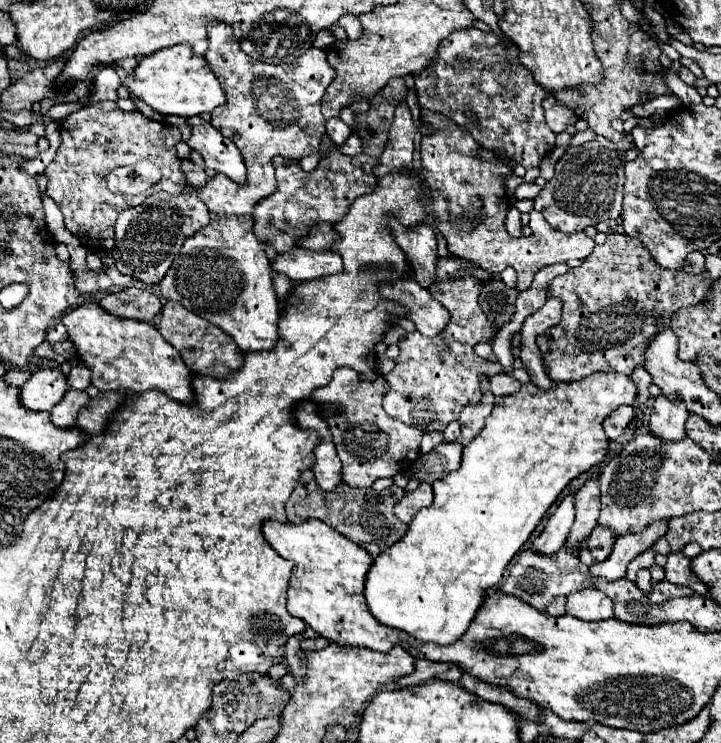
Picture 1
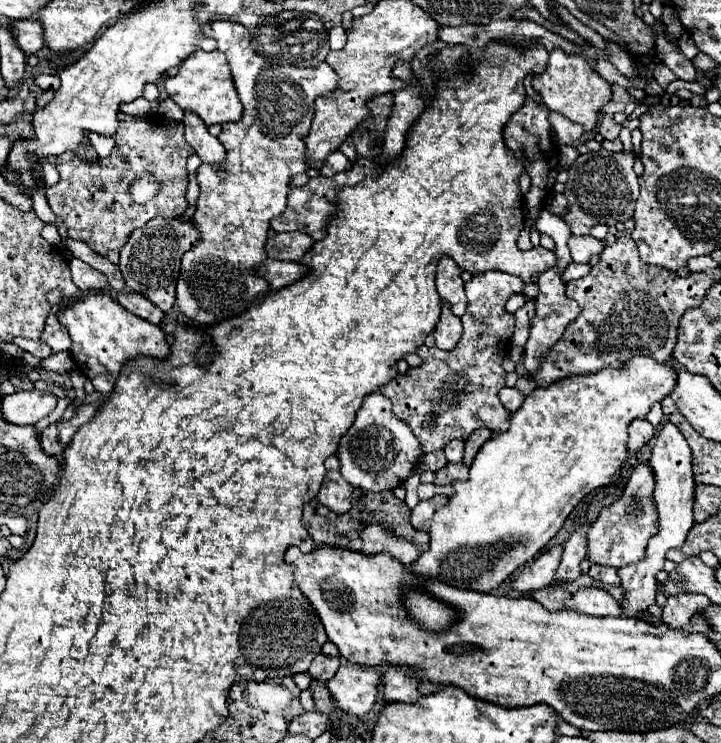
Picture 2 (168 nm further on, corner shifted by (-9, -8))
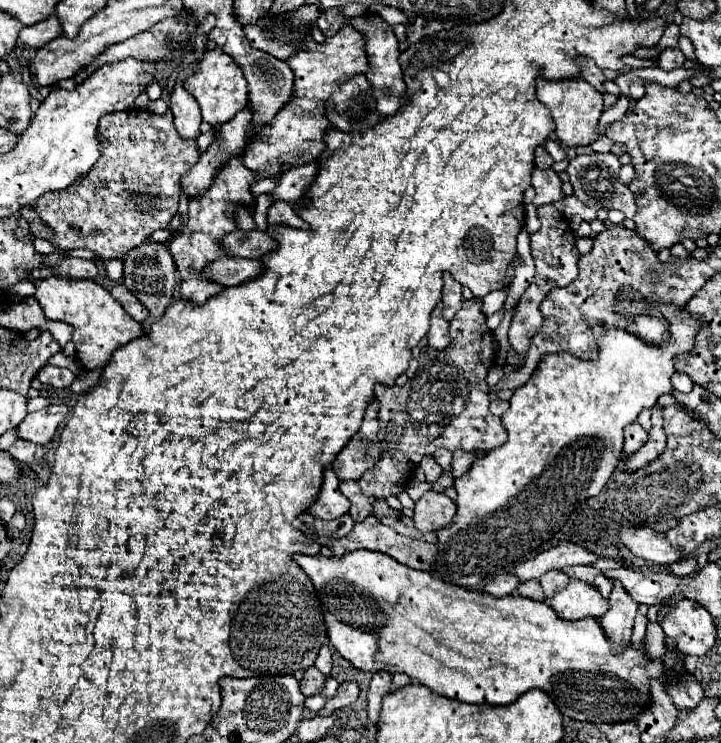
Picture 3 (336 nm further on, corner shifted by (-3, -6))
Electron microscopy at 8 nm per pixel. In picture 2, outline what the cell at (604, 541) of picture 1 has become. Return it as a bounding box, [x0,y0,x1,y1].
[580,559,620,585]

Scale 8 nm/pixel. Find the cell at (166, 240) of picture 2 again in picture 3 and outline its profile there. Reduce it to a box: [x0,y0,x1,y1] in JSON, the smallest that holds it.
[124,243,176,319]

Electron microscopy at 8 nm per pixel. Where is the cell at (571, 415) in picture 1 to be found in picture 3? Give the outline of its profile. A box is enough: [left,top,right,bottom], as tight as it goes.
[436,303,702,589]

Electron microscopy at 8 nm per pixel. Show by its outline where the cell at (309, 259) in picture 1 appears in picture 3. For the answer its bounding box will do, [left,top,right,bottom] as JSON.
[202,257,262,287]

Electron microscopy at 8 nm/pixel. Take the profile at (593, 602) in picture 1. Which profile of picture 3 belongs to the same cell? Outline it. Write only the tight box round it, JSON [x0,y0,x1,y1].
[550,579,608,619]

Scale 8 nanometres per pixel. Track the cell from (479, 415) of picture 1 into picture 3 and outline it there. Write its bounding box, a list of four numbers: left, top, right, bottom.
[452,451,476,477]

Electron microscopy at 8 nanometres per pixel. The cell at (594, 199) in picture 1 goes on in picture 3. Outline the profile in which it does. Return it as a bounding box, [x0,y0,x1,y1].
[568,153,636,219]

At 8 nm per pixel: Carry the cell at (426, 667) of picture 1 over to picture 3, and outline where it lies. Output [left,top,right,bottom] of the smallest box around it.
[368,671,390,725]

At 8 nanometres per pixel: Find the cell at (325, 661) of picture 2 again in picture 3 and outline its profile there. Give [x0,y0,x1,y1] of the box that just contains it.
[300,667,326,697]

